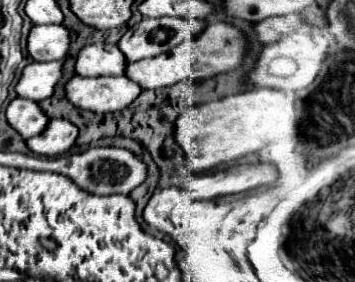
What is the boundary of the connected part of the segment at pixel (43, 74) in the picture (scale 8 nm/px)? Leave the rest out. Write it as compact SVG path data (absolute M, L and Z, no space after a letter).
M31 62L25 66L19 82L17 82L17 94L19 98L31 98L35 102L41 102L49 96L53 96L53 90L57 88L57 82L63 74L63 62Z

